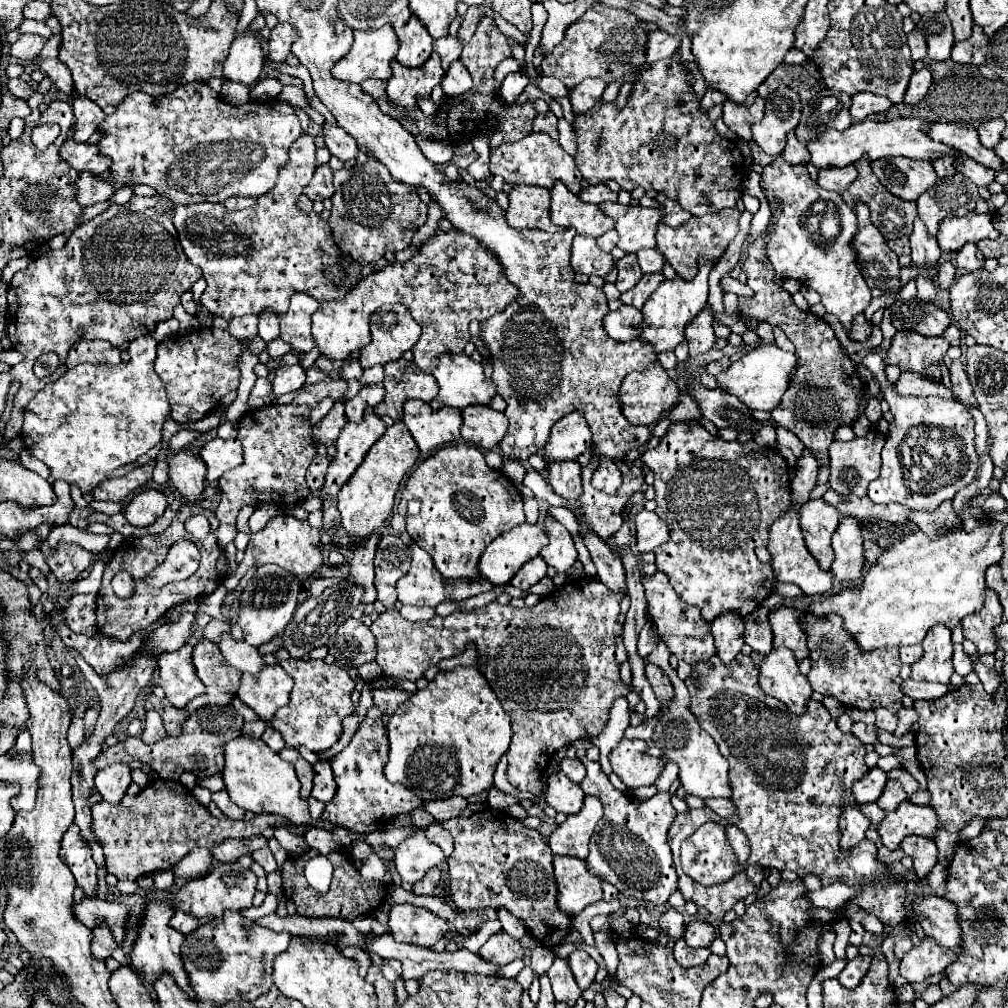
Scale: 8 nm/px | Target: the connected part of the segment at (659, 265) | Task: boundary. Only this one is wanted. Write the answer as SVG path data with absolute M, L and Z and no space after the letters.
M641 249L637 253L637 259L639 259L639 267L643 273L655 273L655 271L661 271L663 269L663 255L657 251L657 249Z

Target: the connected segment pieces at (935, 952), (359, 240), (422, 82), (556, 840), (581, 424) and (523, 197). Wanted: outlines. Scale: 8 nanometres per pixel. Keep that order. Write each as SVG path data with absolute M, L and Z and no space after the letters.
M921 937L919 945L915 945L911 951L905 953L901 959L901 977L907 983L923 983L933 975L939 975L945 971L949 963L955 961L955 951L947 947L939 947L935 939Z
M377 159L363 165L335 171L335 193L331 197L331 221L335 245L357 263L375 263L387 251L401 251L411 245L415 231L427 221L427 205L419 199L413 187L407 187L391 177L387 167Z
M431 53L429 61L417 69L409 69L399 65L397 61L391 63L393 75L387 83L389 103L395 107L403 107L407 111L419 107L419 99L429 99L435 85L441 83L445 77L439 55Z
M587 795L583 809L577 815L569 815L565 823L557 825L551 835L547 845L555 855L573 855L579 859L585 859L589 853L589 839L591 833L597 825L597 821L603 815L601 801Z
M573 411L555 423L545 445L545 461L577 459L591 445L591 429L583 411Z
M517 185L509 193L509 209L505 213L507 223L515 229L543 229L549 233L565 231L563 227L551 223L549 217L549 189Z

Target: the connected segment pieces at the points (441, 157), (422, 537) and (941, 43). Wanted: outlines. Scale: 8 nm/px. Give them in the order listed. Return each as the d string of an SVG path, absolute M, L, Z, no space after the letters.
M415 137L415 139L417 139L417 145L421 147L423 155L431 157L433 163L445 165L451 161L453 147L447 141L431 141L431 139L421 139L421 137Z
M459 441L439 447L431 457L419 463L405 481L397 509L407 509L411 499L421 499L421 511L407 515L407 533L431 555L435 567L447 579L479 577L477 561L485 547L501 533L525 523L523 497L501 473L487 467L479 447Z
M939 11L935 15L923 15L917 23L917 31L923 31L929 47L929 57L933 61L949 59L955 41L953 41L951 23L945 11Z

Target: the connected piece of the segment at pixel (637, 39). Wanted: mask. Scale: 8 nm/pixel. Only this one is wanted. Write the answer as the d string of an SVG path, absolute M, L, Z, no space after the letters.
M595 3L587 11L587 15L583 15L575 25L569 27L569 35L565 37L561 47L555 47L553 53L543 59L541 73L557 77L569 89L573 89L587 77L599 77L607 83L625 77L625 81L633 83L633 71L645 65L647 41L647 31L637 23L639 19L623 9L603 7L601 3Z

